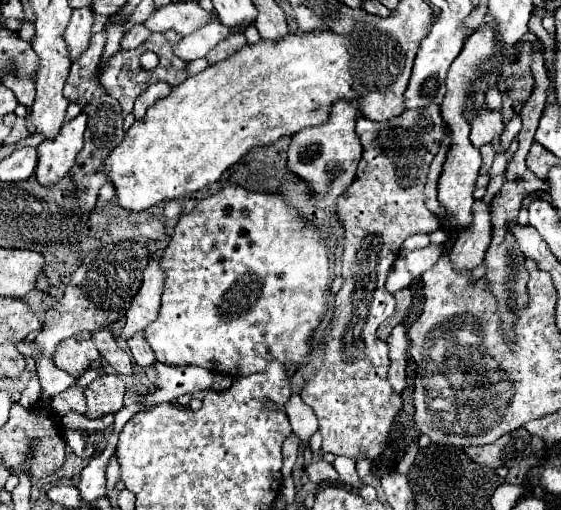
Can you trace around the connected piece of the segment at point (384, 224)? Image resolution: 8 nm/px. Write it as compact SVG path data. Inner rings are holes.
M435 105L403 111L399 117L383 121L383 123L375 123L375 121L359 117L357 135L363 145L363 157L361 157L355 181L351 183L349 191L345 191L339 197L337 211L335 211L337 221L345 229L345 249L341 257L343 287L335 295L333 319L323 337L323 347L321 347L323 365L303 385L301 399L315 411L319 419L319 433L323 437L323 453L357 459L357 455L363 451L369 459L375 459L381 455L393 417L401 409L401 397L391 391L391 385L387 381L387 369L389 369L387 345L383 341L377 341L375 337L377 327L395 311L395 299L385 289L385 279L393 261L399 255L401 243L407 237L417 235L417 233L429 235L441 227L441 221L425 207L423 185L425 185L431 159L435 151L439 151L439 139L443 137L443 119L441 119L439 107Z

